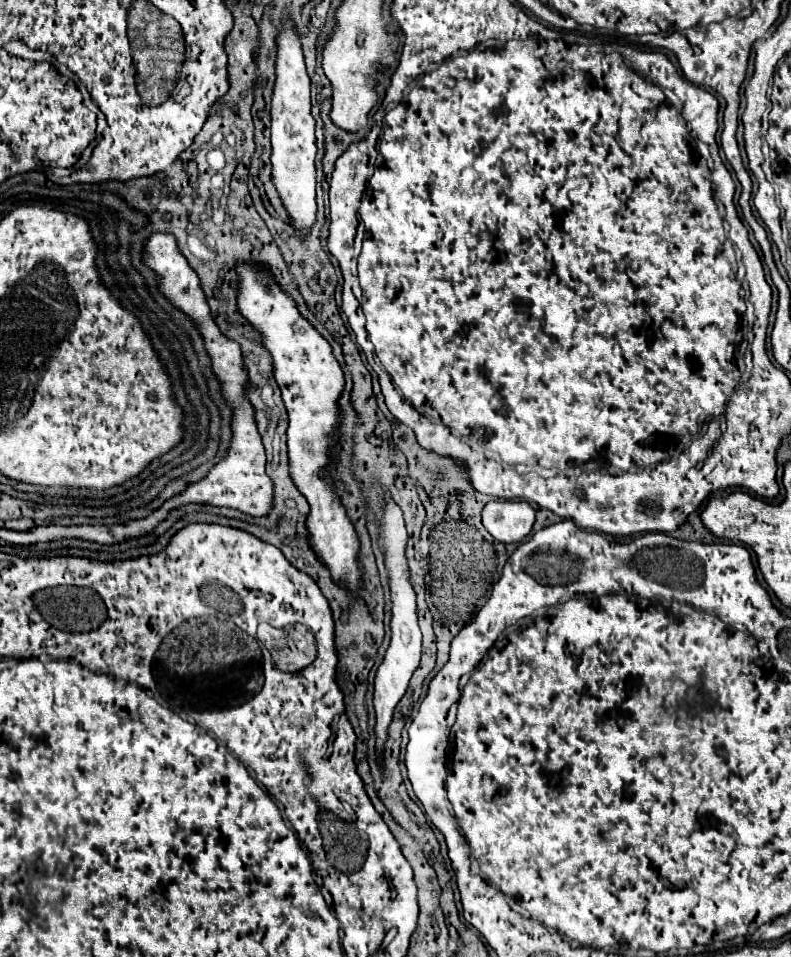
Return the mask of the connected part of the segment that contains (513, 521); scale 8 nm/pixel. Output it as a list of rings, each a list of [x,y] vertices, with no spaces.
[[[489,501],[481,519],[485,529],[501,543],[523,541],[535,523],[535,511],[527,501]]]

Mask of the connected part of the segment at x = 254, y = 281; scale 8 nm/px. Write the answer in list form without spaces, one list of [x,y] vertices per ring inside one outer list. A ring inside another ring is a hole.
[[[247,263],[239,265],[237,271],[241,281],[237,307],[241,315],[261,333],[263,345],[273,357],[275,379],[287,407],[289,469],[291,479],[295,479],[295,485],[303,491],[303,495],[307,495],[311,505],[311,515],[307,517],[311,547],[315,547],[315,553],[323,565],[327,565],[335,583],[347,587],[349,591],[357,591],[361,585],[361,569],[357,565],[359,537],[347,515],[343,515],[339,499],[335,499],[335,495],[331,495],[331,487],[325,485],[331,483],[331,479],[323,479],[323,471],[329,463],[329,449],[337,445],[337,437],[333,433],[339,427],[337,401],[345,385],[343,371],[331,353],[331,345],[309,325],[309,321],[297,311],[295,301],[283,293],[269,275],[255,271]]]

